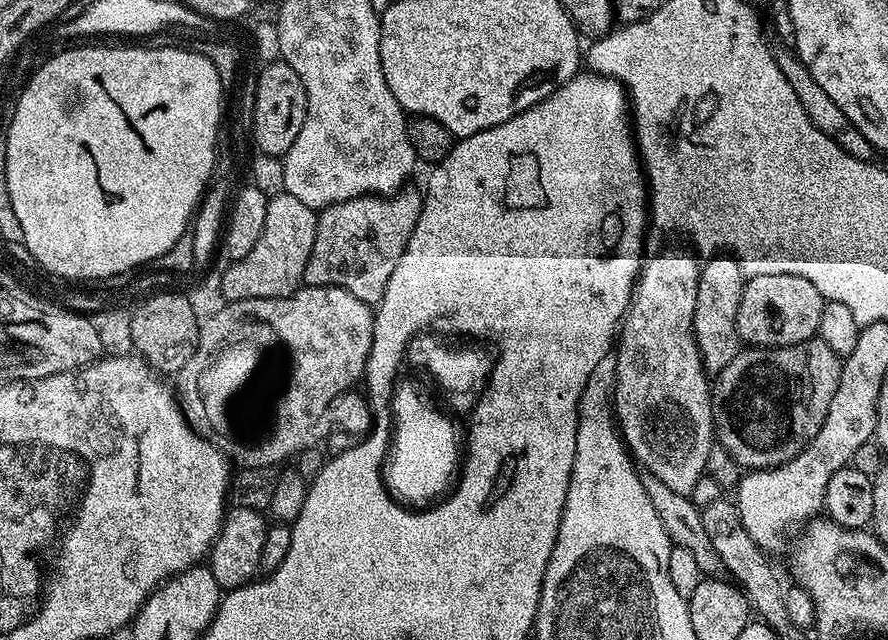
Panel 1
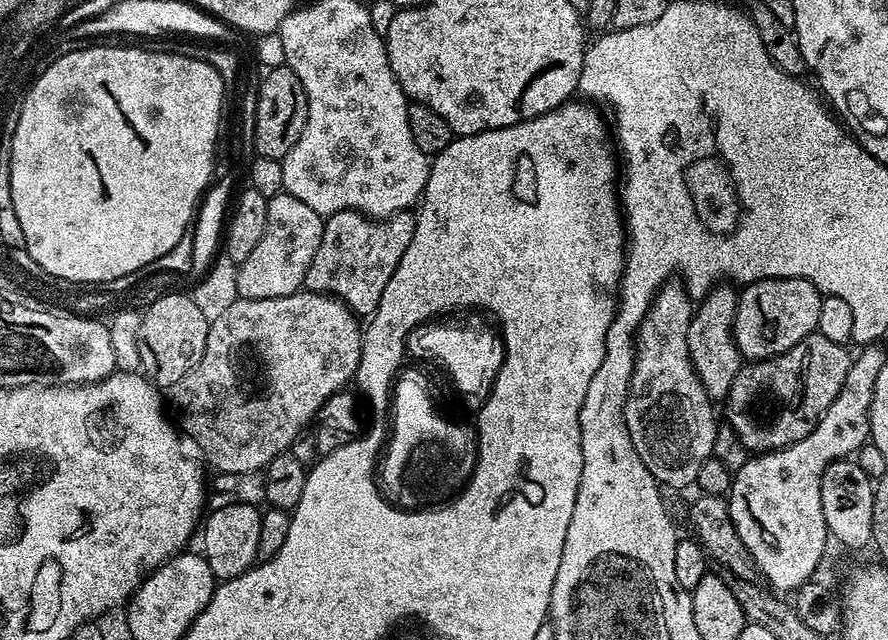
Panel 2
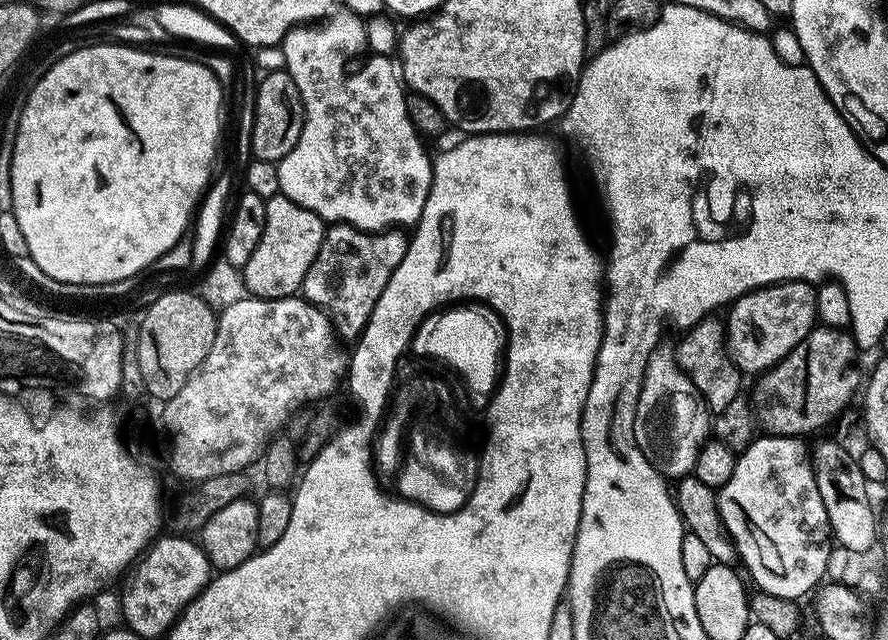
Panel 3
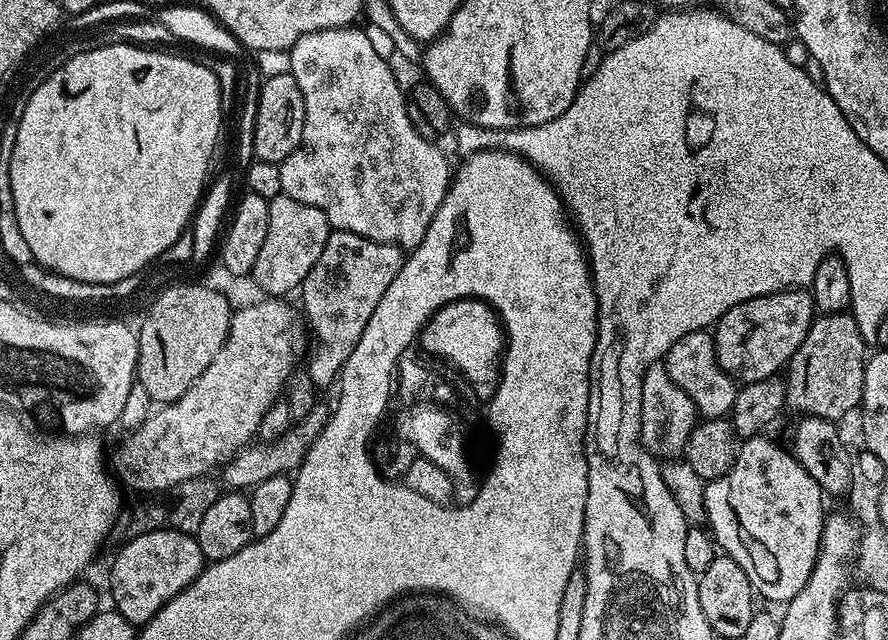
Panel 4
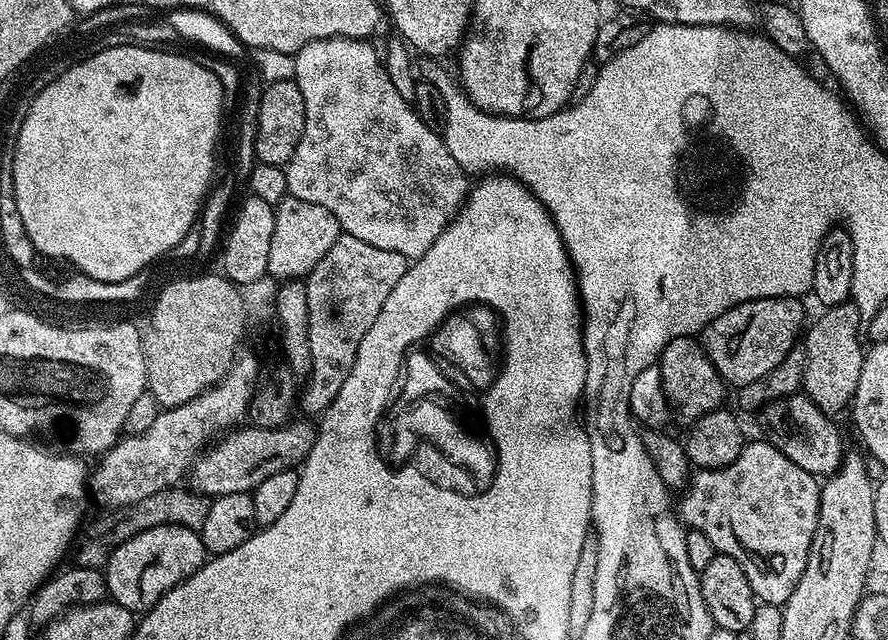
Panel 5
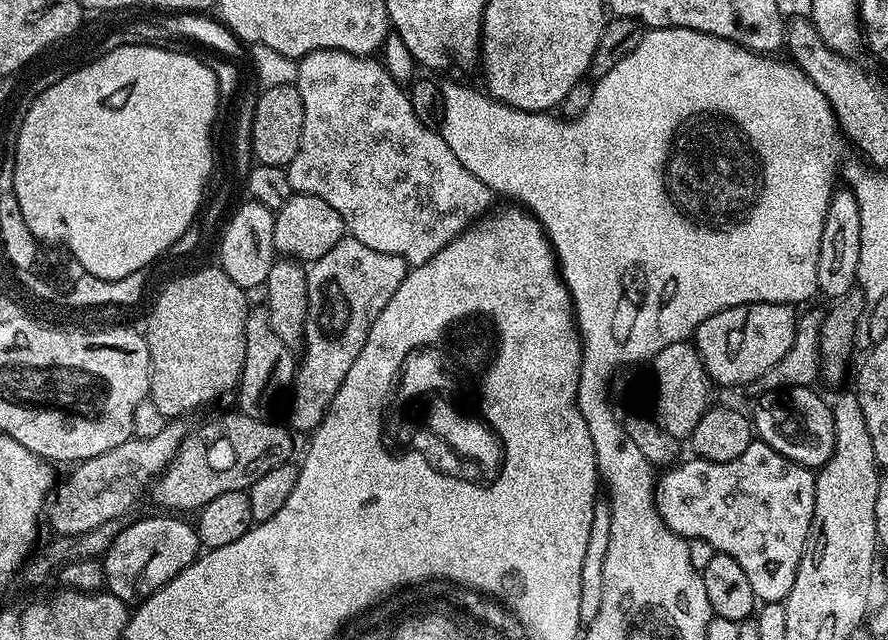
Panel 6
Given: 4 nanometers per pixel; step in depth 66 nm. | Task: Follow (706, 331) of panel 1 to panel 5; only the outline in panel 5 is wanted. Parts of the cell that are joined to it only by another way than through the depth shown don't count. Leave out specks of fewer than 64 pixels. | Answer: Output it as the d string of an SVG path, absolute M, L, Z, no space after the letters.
M696 336L674 338L662 350L658 361L660 387L664 389L664 398L669 409L672 408L685 422L691 422L710 414L725 403L726 385L718 374L714 362L706 354L703 343Z

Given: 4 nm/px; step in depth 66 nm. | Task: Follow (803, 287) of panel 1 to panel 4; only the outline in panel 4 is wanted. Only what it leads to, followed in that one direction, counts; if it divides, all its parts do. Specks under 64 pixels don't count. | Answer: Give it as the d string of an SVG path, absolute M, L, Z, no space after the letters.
M803 288L750 298L726 310L723 318L714 325L716 357L722 370L744 384L775 377L787 365L798 346L802 346L816 315L811 291Z

